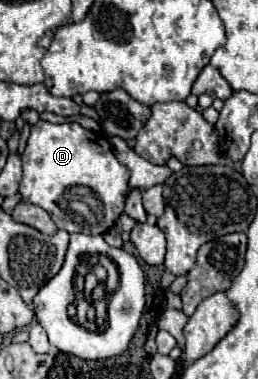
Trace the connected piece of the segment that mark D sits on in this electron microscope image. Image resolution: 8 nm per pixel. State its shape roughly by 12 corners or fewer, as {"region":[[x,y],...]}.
{"region":[[39,120],[23,202],[69,234],[103,234],[129,170],[105,134]]}

